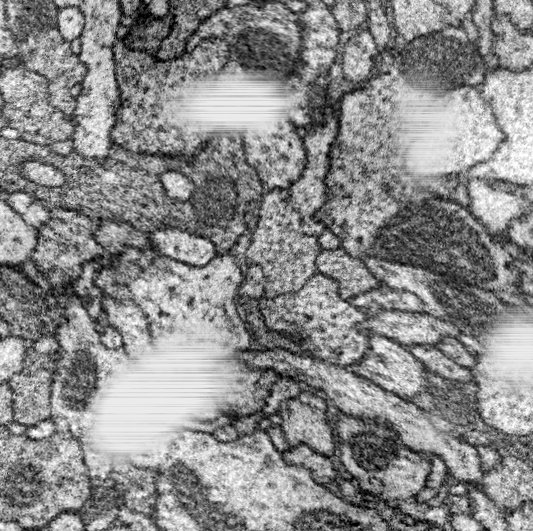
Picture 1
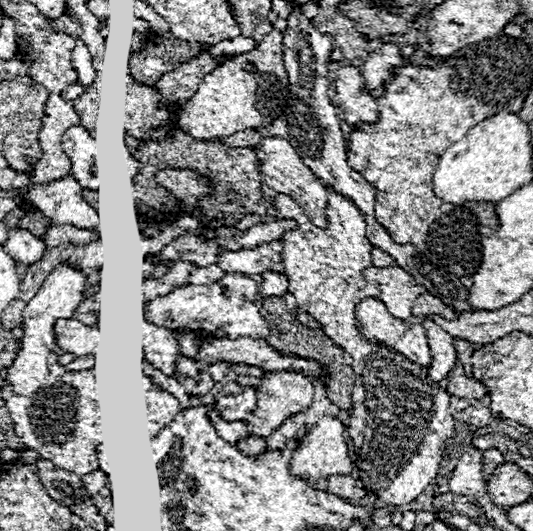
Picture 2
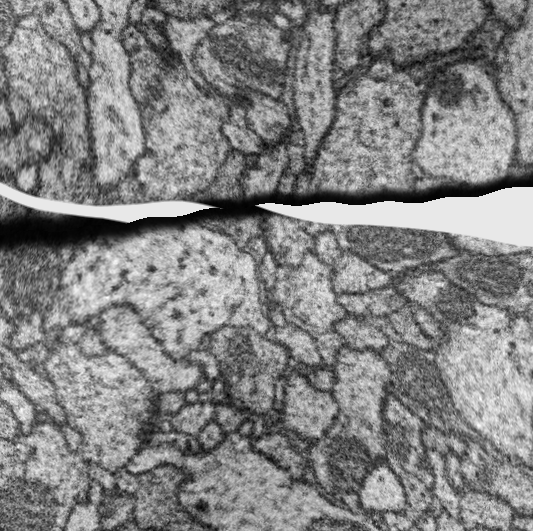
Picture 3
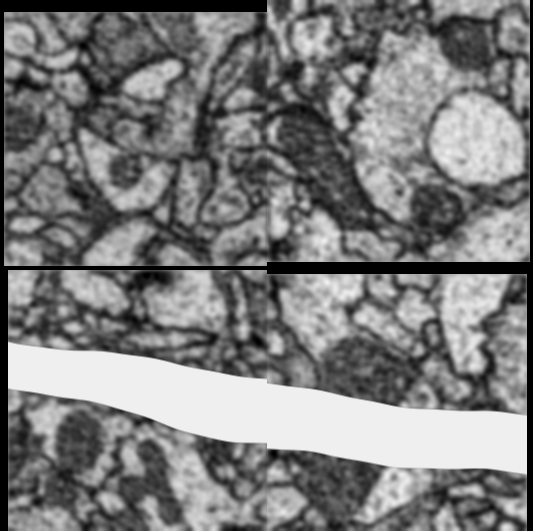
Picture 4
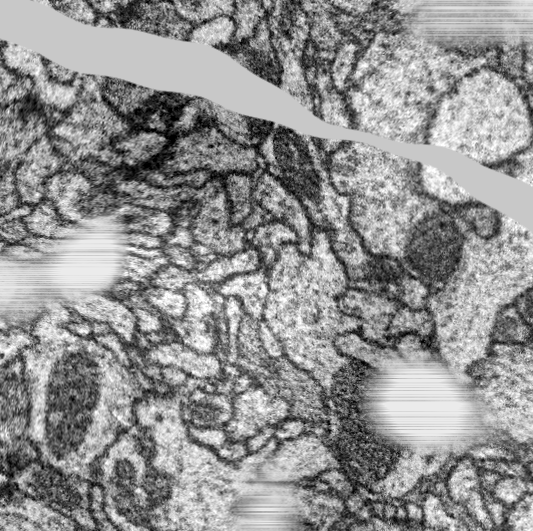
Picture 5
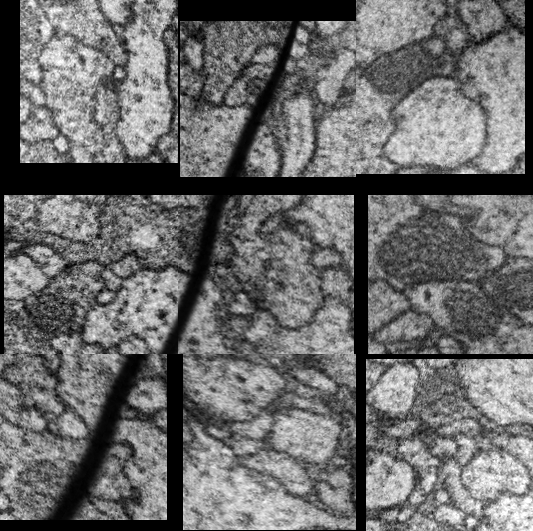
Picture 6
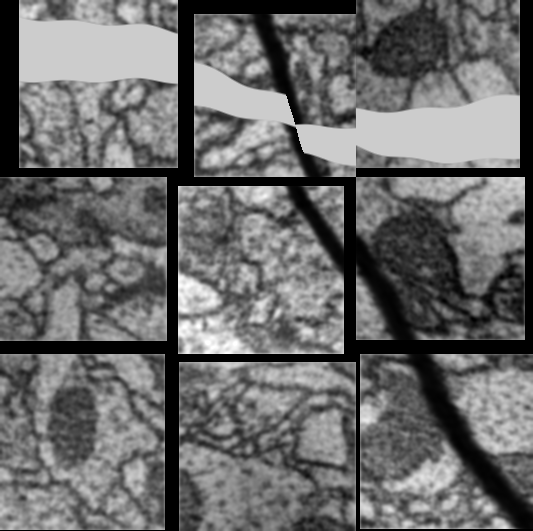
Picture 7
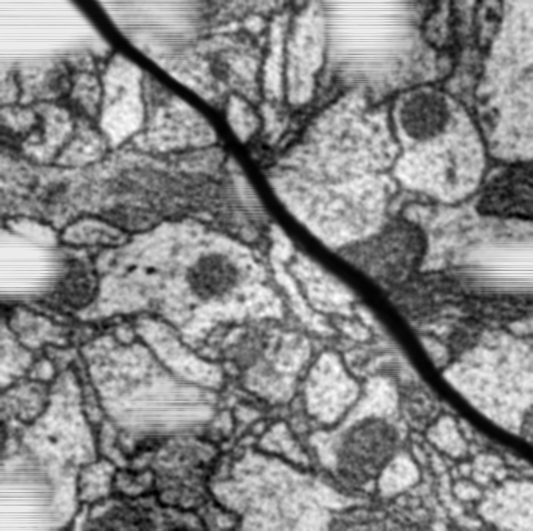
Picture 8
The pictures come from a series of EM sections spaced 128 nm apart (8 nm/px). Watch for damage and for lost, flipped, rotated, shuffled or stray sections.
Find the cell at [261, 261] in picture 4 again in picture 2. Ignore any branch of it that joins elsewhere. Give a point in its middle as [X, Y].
[267, 258]

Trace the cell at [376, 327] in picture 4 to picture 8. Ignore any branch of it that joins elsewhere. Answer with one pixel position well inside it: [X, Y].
[331, 285]

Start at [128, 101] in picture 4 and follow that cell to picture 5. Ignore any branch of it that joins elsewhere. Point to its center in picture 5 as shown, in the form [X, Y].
[144, 146]

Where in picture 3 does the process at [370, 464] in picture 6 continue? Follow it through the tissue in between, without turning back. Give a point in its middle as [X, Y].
[385, 490]

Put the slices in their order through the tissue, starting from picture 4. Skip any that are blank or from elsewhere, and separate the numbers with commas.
4, 5, 2, 7, 1, 6, 3, 8

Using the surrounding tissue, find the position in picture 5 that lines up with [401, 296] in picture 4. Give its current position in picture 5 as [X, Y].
[402, 337]

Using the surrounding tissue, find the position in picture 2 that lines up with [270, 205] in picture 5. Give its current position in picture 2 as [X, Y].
[284, 192]

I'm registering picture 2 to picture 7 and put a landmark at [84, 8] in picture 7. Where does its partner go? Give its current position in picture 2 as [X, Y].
[39, 55]

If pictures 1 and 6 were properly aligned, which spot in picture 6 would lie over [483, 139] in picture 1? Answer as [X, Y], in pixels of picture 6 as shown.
[472, 131]

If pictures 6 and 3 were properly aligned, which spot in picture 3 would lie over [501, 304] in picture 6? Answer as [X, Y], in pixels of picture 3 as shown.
[483, 289]

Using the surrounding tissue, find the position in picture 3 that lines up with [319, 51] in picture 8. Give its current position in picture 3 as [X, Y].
[339, 25]

